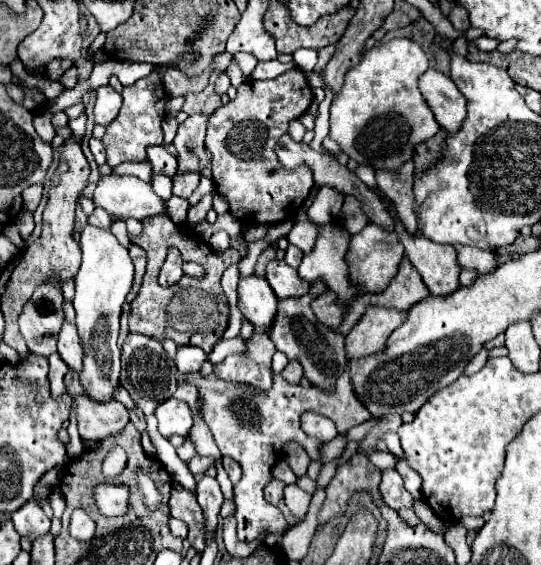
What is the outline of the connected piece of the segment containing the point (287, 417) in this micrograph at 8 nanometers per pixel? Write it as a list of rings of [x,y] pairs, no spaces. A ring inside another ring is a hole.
[[[198,371],[180,377],[178,383],[194,385],[200,391],[202,415],[204,415],[204,421],[210,425],[210,431],[214,435],[214,441],[222,457],[230,457],[238,461],[242,467],[241,480],[234,485],[234,501],[238,537],[240,541],[246,541],[246,543],[270,533],[284,535],[290,527],[282,511],[264,499],[264,485],[272,479],[272,467],[282,457],[284,445],[290,441],[296,441],[310,455],[312,461],[318,461],[320,443],[314,437],[308,437],[306,433],[300,431],[300,413],[316,411],[332,419],[336,423],[338,433],[346,433],[350,427],[360,425],[372,417],[368,409],[364,409],[364,405],[356,401],[352,393],[352,385],[348,381],[348,371],[340,375],[340,379],[336,381],[336,387],[332,389],[320,389],[316,385],[310,385],[306,389],[302,385],[288,383],[282,375],[274,375],[272,389],[260,391],[246,383],[224,381],[216,377],[216,373],[202,375]]]

